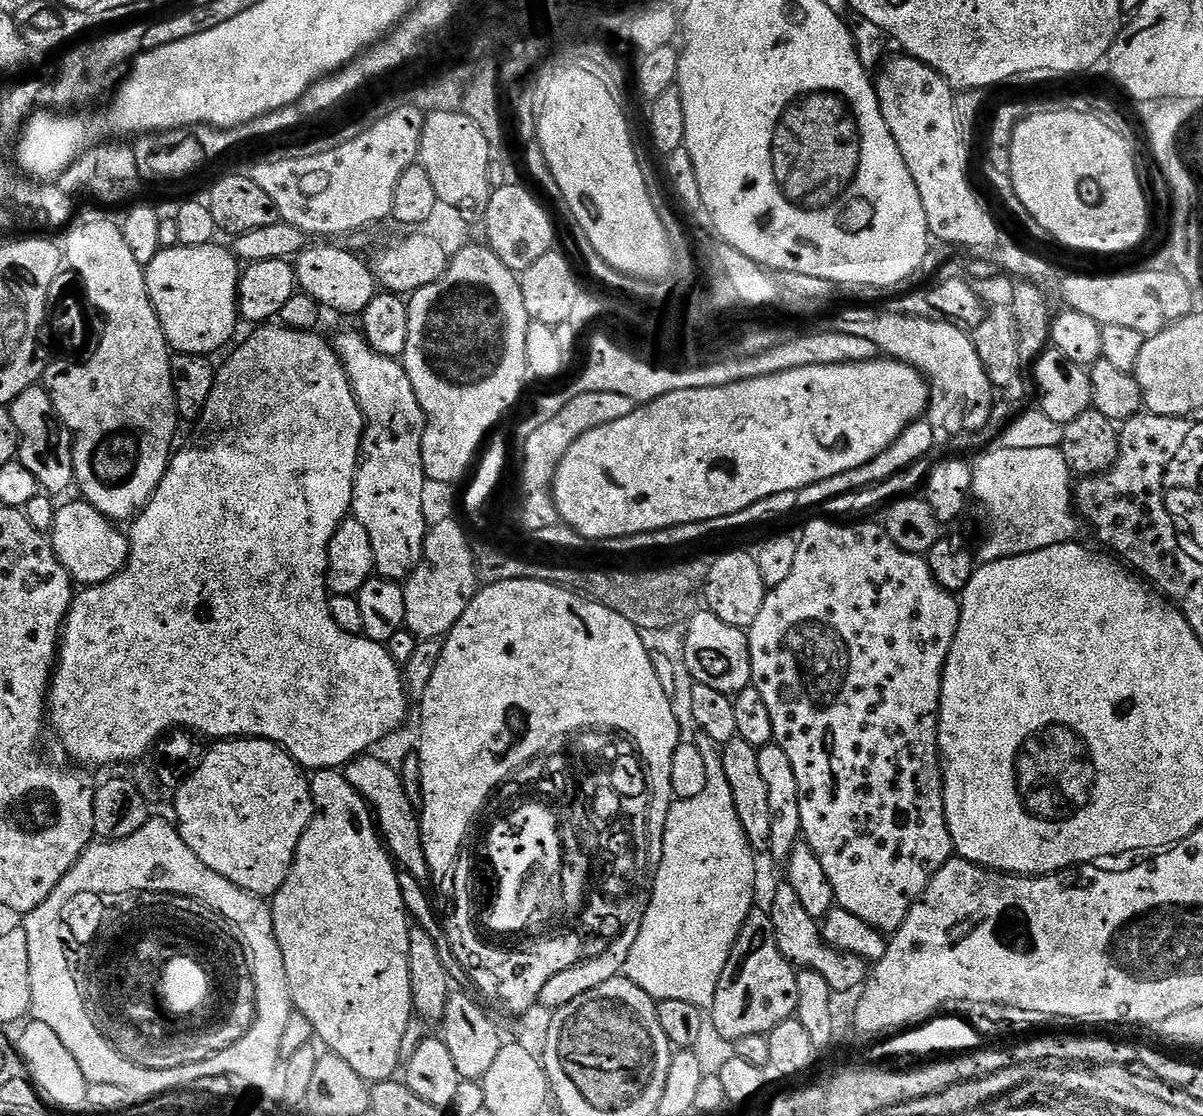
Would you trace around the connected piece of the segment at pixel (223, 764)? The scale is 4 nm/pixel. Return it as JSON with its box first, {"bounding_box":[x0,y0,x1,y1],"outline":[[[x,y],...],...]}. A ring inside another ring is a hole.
{"bounding_box":[174,738,312,898],"outline":[[[224,738],[216,744],[212,749],[203,753],[200,765],[194,770],[194,774],[190,774],[188,779],[175,789],[176,794],[176,816],[174,815],[174,823],[180,829],[180,837],[186,842],[186,846],[190,846],[190,850],[194,850],[194,854],[198,854],[198,858],[202,858],[202,862],[206,862],[206,866],[210,866],[210,870],[214,870],[214,874],[222,874],[222,878],[226,878],[230,882],[234,882],[234,886],[238,886],[242,890],[252,893],[254,896],[261,898],[271,898],[276,895],[286,882],[286,878],[292,869],[292,863],[296,857],[296,847],[302,838],[302,834],[306,830],[306,826],[312,821],[312,786],[309,777],[306,775],[305,769],[293,760],[289,752],[284,751],[279,744],[270,742],[269,740],[258,740],[255,738]]]}

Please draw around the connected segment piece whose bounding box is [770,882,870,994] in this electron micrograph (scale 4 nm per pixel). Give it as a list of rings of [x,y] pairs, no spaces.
[[[780,882],[772,896],[770,915],[774,922],[774,938],[778,938],[778,950],[782,950],[789,964],[800,970],[809,969],[822,974],[833,993],[852,991],[855,993],[863,989],[870,975],[869,961],[858,958],[858,954],[846,954],[827,944],[821,925],[814,918],[810,918],[802,902],[798,902],[798,893],[794,891],[794,886]]]

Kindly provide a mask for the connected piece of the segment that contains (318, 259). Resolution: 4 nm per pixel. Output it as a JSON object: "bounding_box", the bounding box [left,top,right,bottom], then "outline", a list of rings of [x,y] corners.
{"bounding_box":[295,242,378,315],"outline":[[[320,242],[317,248],[305,247],[299,256],[295,257],[296,282],[299,291],[304,292],[310,298],[314,298],[320,304],[321,309],[333,308],[336,312],[345,312],[346,315],[363,314],[366,306],[378,291],[378,285],[371,267],[364,264],[352,252],[344,248],[335,248],[335,243]]]}

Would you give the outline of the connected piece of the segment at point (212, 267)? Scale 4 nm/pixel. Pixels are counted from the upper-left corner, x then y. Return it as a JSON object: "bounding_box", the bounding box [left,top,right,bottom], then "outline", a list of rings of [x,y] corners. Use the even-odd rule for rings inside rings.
{"bounding_box":[145,242,241,357],"outline":[[[220,242],[161,248],[154,262],[145,267],[150,302],[173,353],[211,357],[212,352],[219,348],[227,349],[233,343],[232,335],[238,325],[236,299],[241,271],[241,261],[225,245],[223,248]]]}

